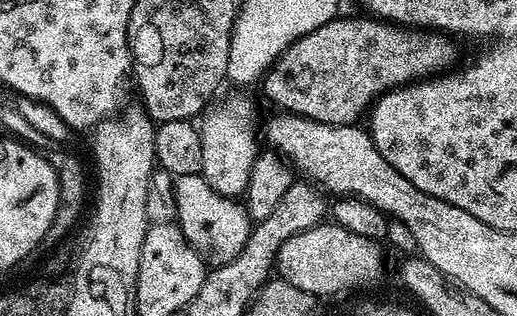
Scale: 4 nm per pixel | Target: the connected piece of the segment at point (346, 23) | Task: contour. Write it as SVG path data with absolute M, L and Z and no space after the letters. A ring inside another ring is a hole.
M337 16L315 31L300 36L272 63L262 78L260 87L278 105L279 111L298 114L302 118L329 126L352 126L363 121L370 107L386 91L393 90L396 86L405 86L415 80L441 75L459 61L453 37L441 32L427 32L422 28L409 30L374 16L365 17Z

